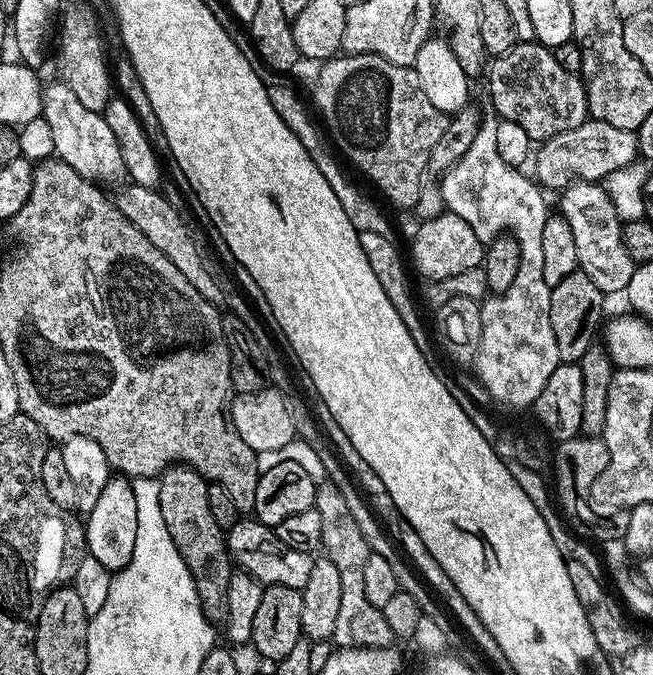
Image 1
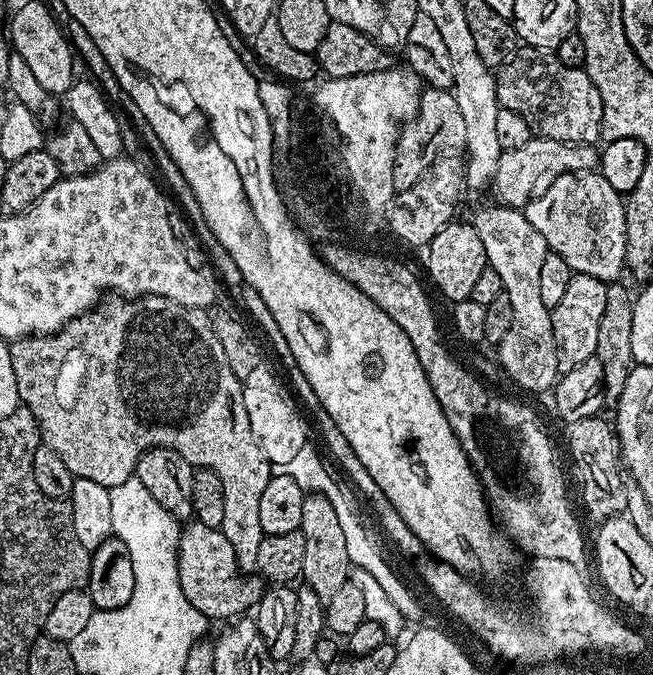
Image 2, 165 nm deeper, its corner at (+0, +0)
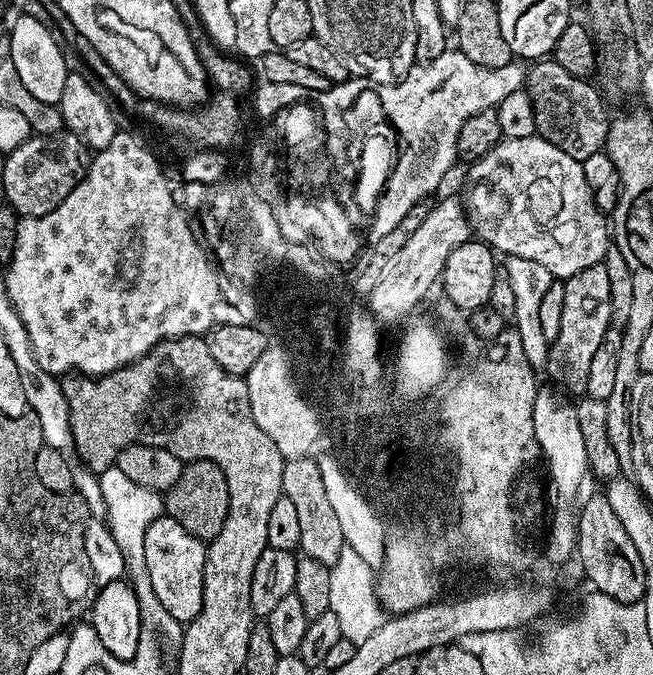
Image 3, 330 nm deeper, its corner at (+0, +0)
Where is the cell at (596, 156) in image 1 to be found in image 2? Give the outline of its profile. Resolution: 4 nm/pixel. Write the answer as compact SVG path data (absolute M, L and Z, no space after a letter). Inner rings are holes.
M533 136L515 150L502 150L492 179L492 187L505 207L525 207L545 185L566 172L593 171L599 167L599 151L595 145L566 143Z

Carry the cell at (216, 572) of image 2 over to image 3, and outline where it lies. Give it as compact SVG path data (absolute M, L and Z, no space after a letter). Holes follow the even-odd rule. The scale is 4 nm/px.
M160 515L150 522L144 539L144 557L150 586L158 598L161 609L169 612L176 620L187 622L202 610L202 590L204 589L204 563L208 557L205 541L194 538L174 518Z

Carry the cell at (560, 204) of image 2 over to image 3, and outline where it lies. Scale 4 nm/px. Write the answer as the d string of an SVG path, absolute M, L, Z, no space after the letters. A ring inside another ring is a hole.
M534 135L530 138L501 139L500 143L495 144L491 152L484 157L479 168L480 176L484 180L478 181L469 190L468 198L466 197L467 218L471 224L471 231L474 233L475 239L484 241L489 248L497 253L504 252L503 255L505 257L517 256L518 258L528 258L530 262L538 262L538 266L546 266L546 270L550 270L553 278L573 276L578 274L578 270L586 270L586 266L594 266L603 261L604 255L608 253L610 247L610 224L606 219L605 213L598 210L598 206L592 197L590 186L586 186L586 174L584 173L583 163L570 158L568 154L564 154L562 150L556 149L550 142L544 141L542 137Z

